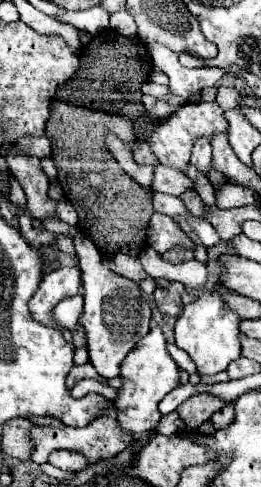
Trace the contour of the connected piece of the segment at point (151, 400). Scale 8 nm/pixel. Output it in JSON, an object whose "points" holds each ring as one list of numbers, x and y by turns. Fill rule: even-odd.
{"points":[[161,326,151,328,151,332,139,340,139,344,127,354,123,362,121,378,125,378,123,388,117,392,115,408,119,412,119,422,129,432,135,432,135,440,153,430,161,418,161,412,157,410,159,400,165,398,173,388,179,385,179,366,167,352,167,340,163,336]]}

